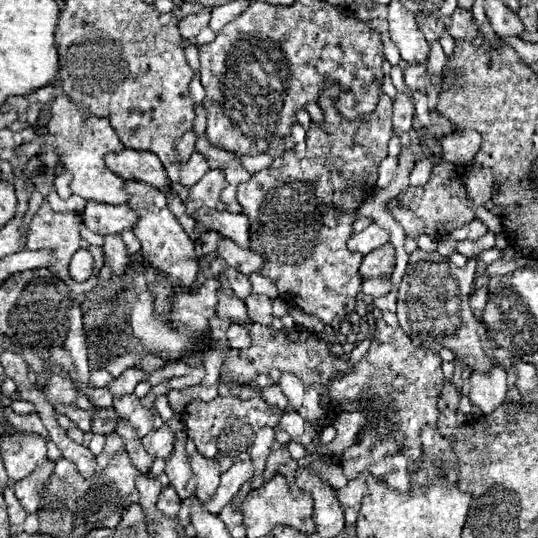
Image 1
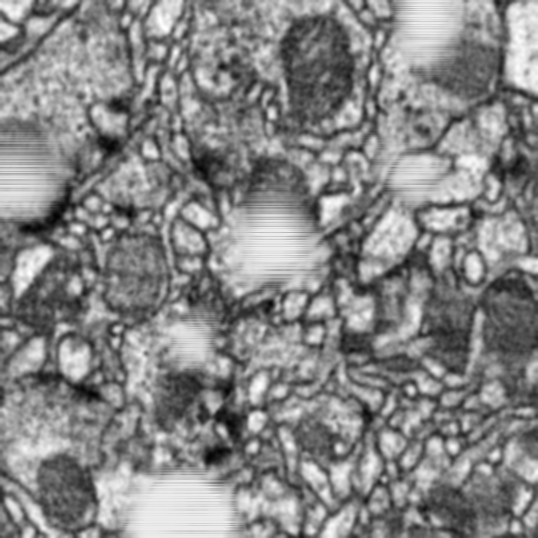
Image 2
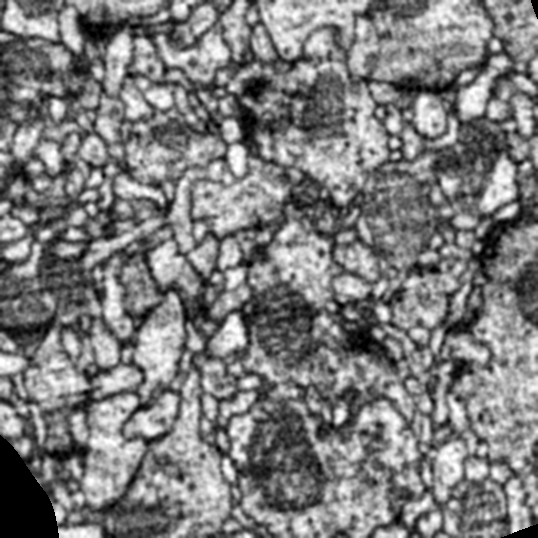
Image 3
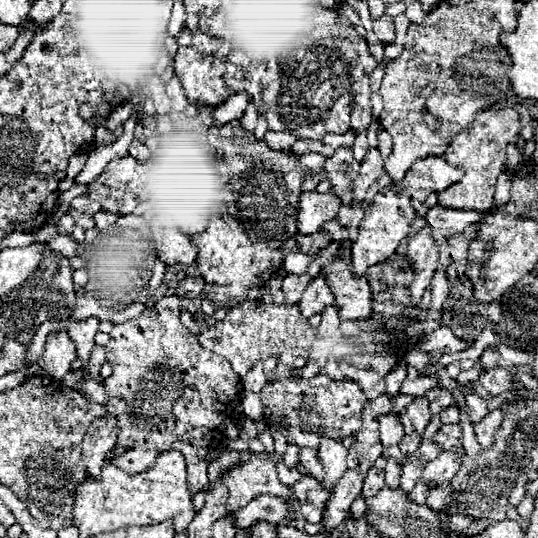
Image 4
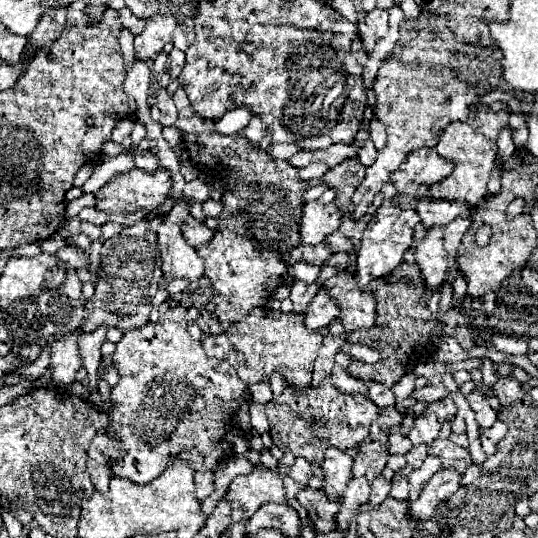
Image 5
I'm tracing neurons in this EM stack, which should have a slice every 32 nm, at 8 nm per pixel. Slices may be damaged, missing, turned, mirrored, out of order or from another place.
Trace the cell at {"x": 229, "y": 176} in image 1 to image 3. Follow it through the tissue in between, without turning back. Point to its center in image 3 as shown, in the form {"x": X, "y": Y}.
{"x": 247, "y": 382}

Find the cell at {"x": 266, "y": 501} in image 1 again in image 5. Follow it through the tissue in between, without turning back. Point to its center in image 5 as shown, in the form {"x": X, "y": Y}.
{"x": 248, "y": 492}

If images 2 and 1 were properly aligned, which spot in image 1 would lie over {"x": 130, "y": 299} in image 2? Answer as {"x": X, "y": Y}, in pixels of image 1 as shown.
{"x": 434, "y": 325}

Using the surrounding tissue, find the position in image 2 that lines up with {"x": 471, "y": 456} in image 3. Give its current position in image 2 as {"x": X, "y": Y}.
{"x": 138, "y": 20}

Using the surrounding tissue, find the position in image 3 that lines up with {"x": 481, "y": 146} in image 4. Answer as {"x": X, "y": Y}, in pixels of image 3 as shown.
{"x": 115, "y": 460}

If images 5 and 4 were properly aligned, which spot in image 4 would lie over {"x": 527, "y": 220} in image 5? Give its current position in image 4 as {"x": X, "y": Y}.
{"x": 534, "y": 229}

